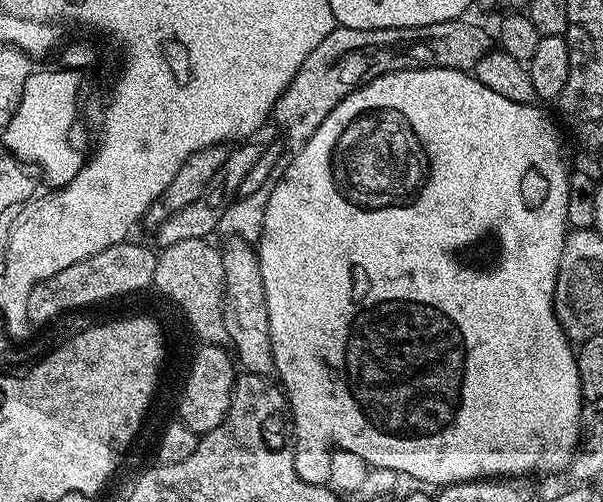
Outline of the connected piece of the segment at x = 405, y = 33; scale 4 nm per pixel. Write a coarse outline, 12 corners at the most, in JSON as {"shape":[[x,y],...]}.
{"shape":[[461,17],[322,37],[271,118],[305,143],[391,71],[471,72],[494,39]]}

